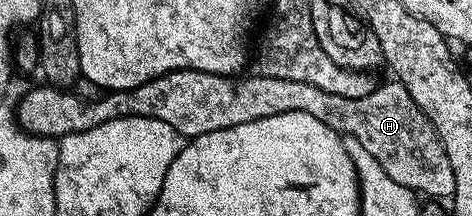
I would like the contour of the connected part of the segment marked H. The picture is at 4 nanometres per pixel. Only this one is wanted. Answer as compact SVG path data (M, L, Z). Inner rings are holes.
M169 70L158 78L149 78L144 84L136 88L124 91L103 92L96 100L82 99L73 92L65 92L63 89L40 84L36 90L30 91L16 106L16 121L27 134L39 134L42 138L61 140L68 134L82 132L88 128L96 128L96 124L108 124L108 120L120 120L128 116L144 116L164 120L183 139L189 140L196 136L204 136L208 132L216 132L220 128L230 128L236 124L246 124L248 120L264 120L264 116L280 116L280 112L308 112L316 120L320 120L322 126L327 126L331 132L337 132L342 136L349 136L360 140L368 156L396 180L404 188L417 192L430 200L450 200L454 197L456 188L456 176L452 172L452 164L444 152L438 133L434 131L434 125L428 120L428 116L412 100L408 88L397 80L389 80L383 86L375 85L368 96L359 98L345 98L332 92L324 92L324 88L316 88L316 84L308 84L300 80L280 80L267 74L251 73L251 78L246 76L230 77L221 74L209 74L199 70Z

